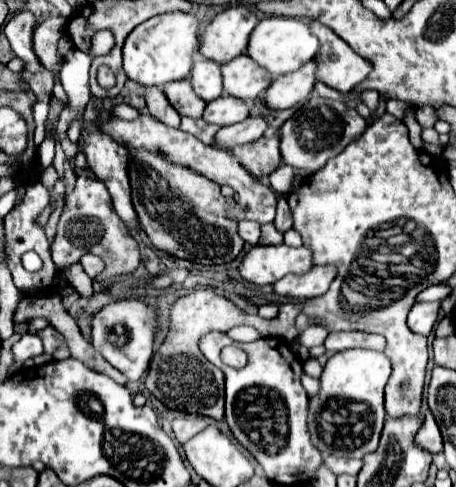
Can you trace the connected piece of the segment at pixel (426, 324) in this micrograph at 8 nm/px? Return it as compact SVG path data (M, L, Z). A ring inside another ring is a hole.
M433 301L433 303L415 303L409 311L409 317L407 317L407 325L413 333L419 333L419 335L429 335L435 321L437 321L437 313L439 313L439 301Z

